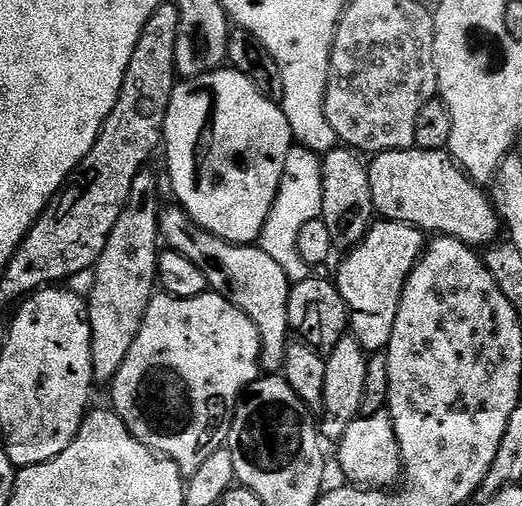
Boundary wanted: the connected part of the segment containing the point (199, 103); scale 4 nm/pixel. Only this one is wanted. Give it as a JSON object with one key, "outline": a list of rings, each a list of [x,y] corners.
{"outline":[[[220,69],[217,71],[207,71],[203,75],[197,76],[195,79],[183,79],[176,82],[173,89],[173,97],[169,101],[169,113],[165,117],[165,129],[163,130],[162,146],[167,147],[167,168],[166,174],[170,176],[170,190],[176,195],[178,206],[186,211],[187,216],[197,224],[201,229],[205,229],[209,233],[217,237],[229,241],[230,243],[246,243],[254,244],[260,238],[266,219],[273,209],[275,198],[278,195],[278,187],[281,185],[282,174],[285,173],[286,158],[293,146],[291,138],[291,130],[289,129],[289,121],[287,120],[287,112],[265,93],[261,93],[261,89],[257,89],[257,85],[253,85],[253,81],[249,81],[249,77],[245,77],[245,73],[234,69]]]}

